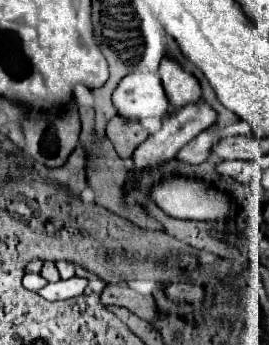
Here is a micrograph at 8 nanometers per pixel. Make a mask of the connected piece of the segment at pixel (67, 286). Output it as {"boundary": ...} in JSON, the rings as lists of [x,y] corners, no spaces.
{"boundary":[[[72,277],[66,281],[56,281],[56,283],[48,283],[46,289],[40,289],[38,293],[48,299],[48,301],[58,301],[58,299],[70,299],[70,297],[78,297],[84,293],[88,285],[88,279],[82,277]]]}

